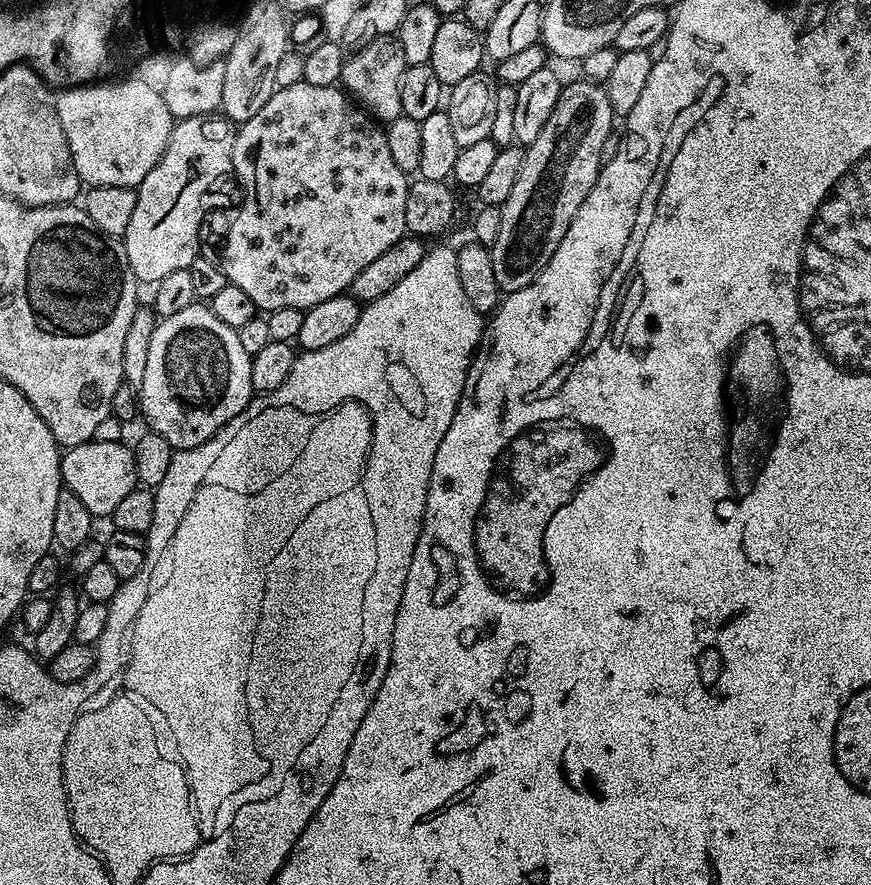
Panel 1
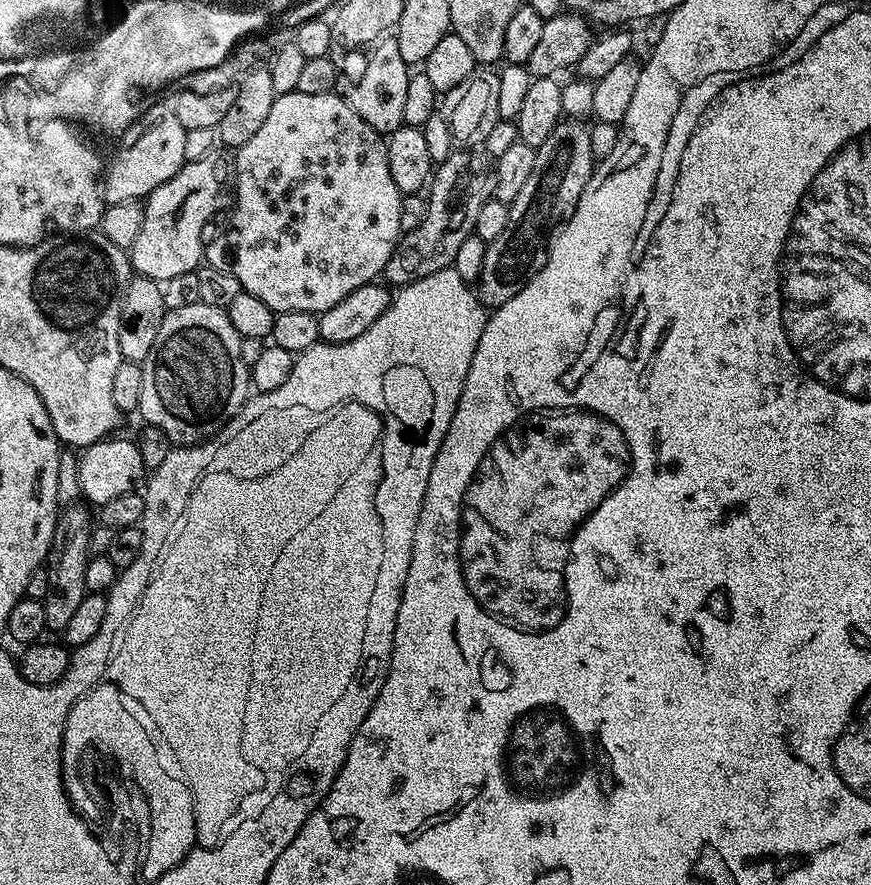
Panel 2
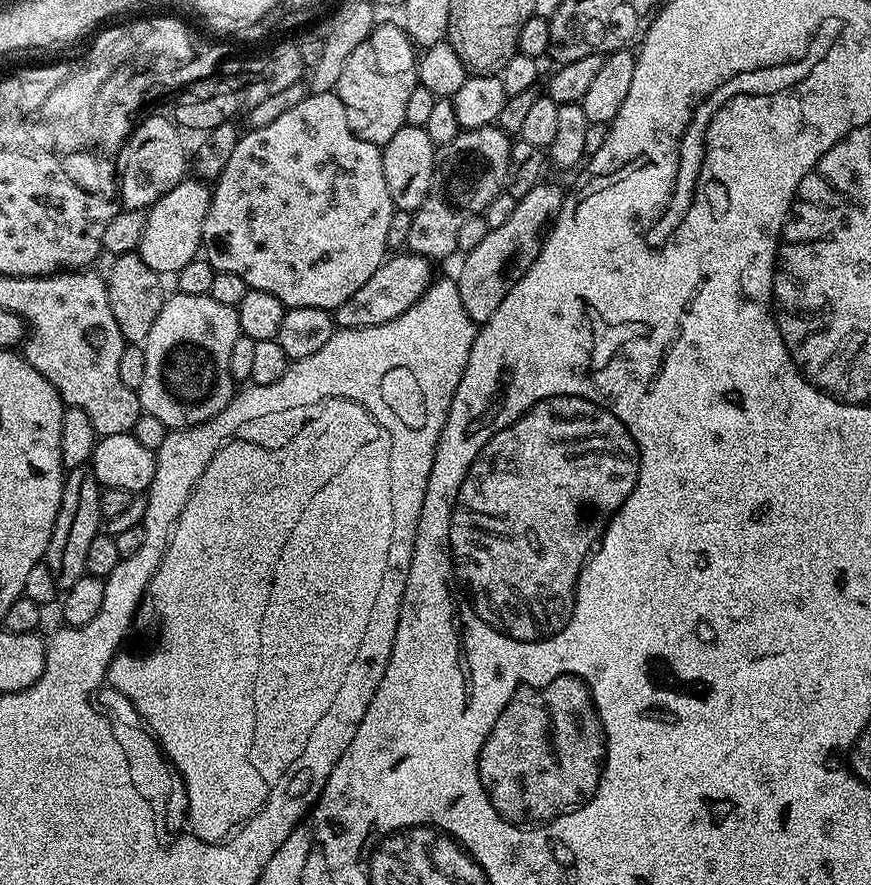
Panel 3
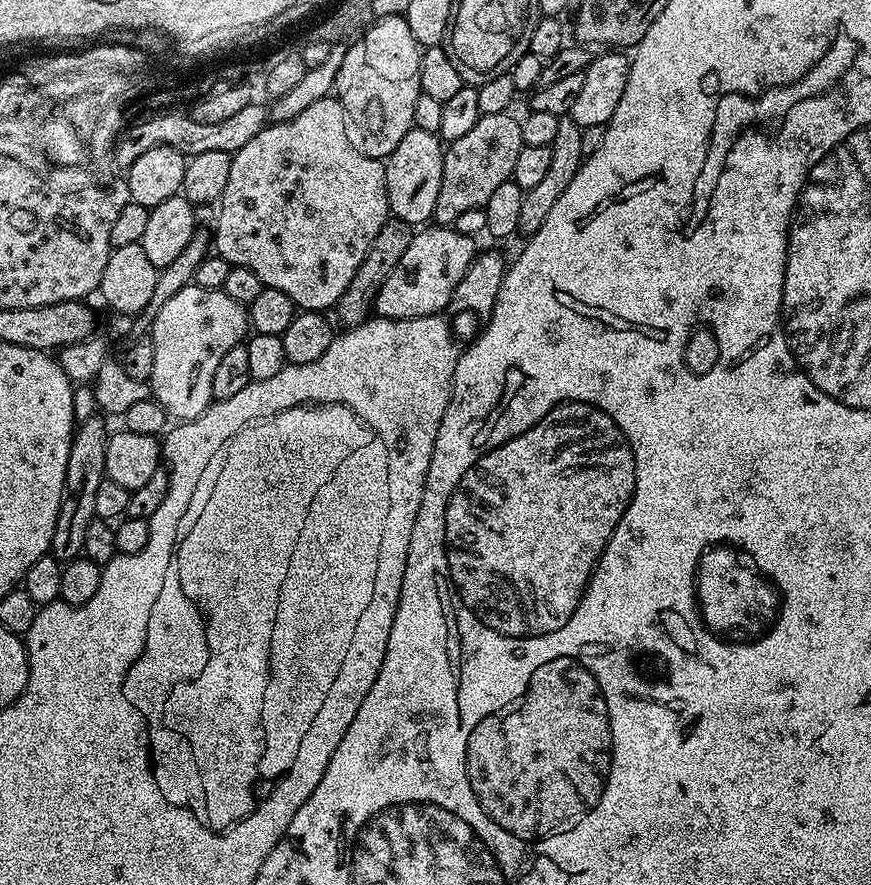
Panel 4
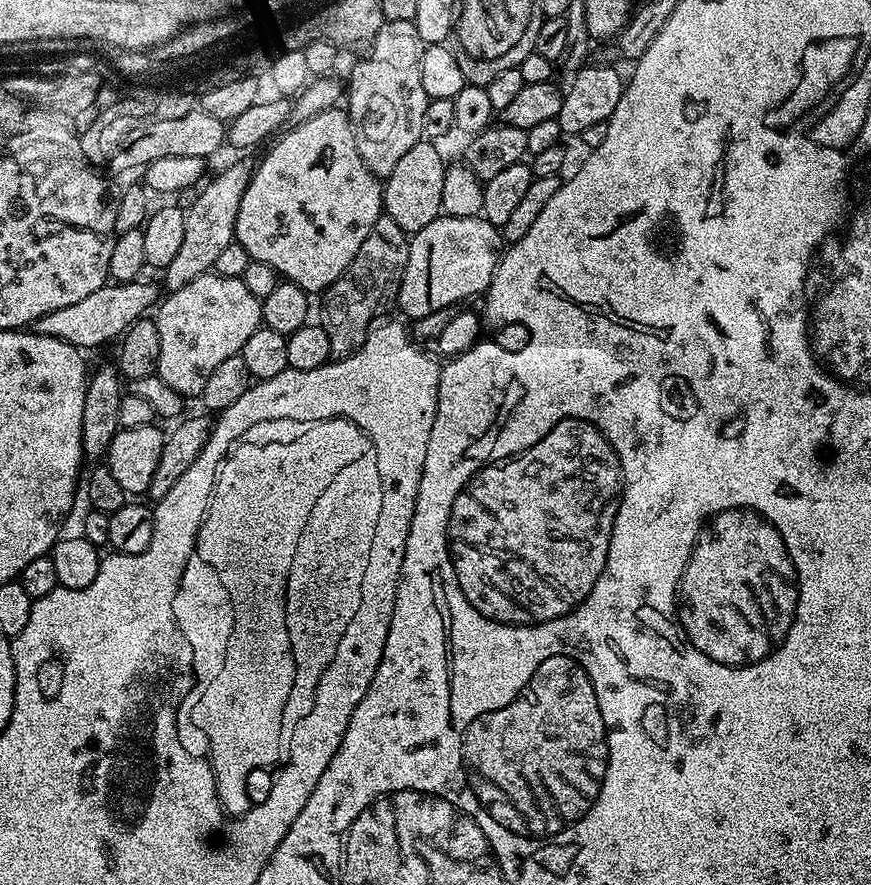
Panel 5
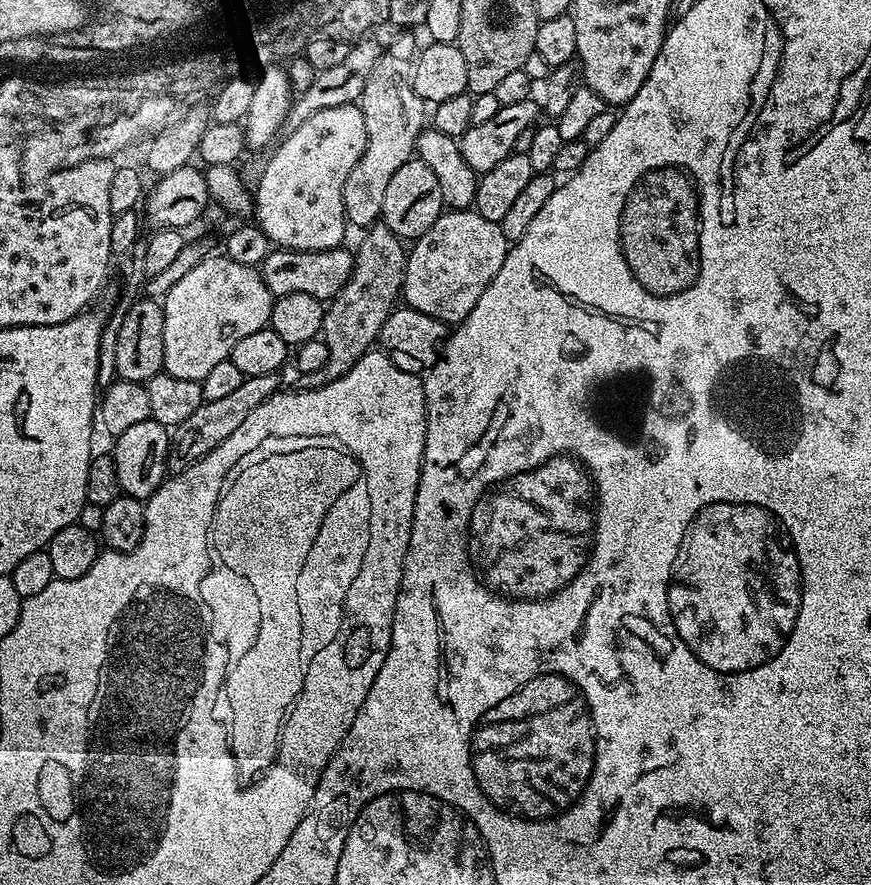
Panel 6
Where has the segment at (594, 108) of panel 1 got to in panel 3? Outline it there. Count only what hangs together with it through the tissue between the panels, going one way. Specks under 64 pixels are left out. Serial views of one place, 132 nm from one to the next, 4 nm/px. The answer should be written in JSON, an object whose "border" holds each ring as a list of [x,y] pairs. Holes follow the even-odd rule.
{"border":[[[541,182],[530,190],[514,206],[514,214],[502,222],[502,226],[489,228],[486,238],[474,250],[463,257],[464,269],[456,280],[458,290],[462,294],[462,306],[466,306],[466,314],[470,314],[477,326],[482,326],[502,306],[502,298],[510,294],[510,290],[526,274],[529,264],[533,264],[540,253],[540,245],[544,243],[550,225],[555,221],[560,207],[564,204],[565,189],[556,184]]]}

